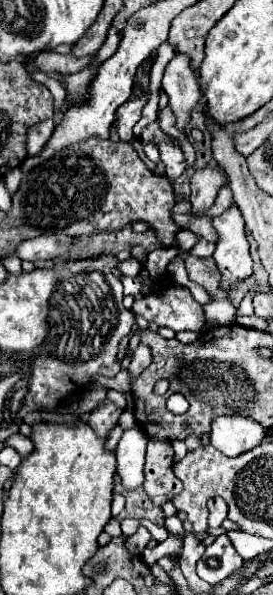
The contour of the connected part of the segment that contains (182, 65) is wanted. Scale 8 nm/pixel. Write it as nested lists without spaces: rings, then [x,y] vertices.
[[[176,53],[176,57],[166,65],[162,89],[170,97],[170,107],[176,115],[178,129],[184,129],[190,119],[190,111],[202,97],[198,79],[192,73],[188,57],[184,57],[184,53]]]

